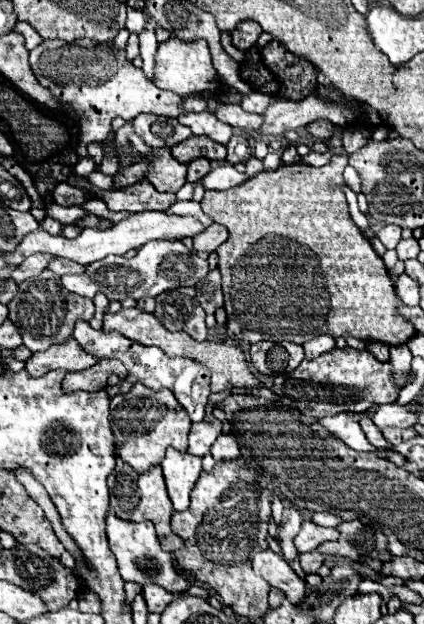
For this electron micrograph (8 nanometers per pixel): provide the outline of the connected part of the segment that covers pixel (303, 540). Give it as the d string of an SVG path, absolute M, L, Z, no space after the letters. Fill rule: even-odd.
M304 520L302 528L300 528L300 534L296 536L294 544L296 544L298 552L312 552L322 542L338 540L338 536L340 536L340 532L336 528L322 528L322 526L314 524L312 520Z

